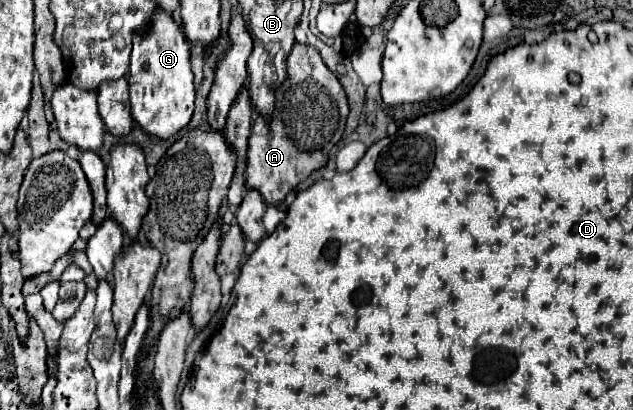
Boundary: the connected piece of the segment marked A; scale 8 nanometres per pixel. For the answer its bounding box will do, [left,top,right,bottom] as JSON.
[237,42,349,244]

